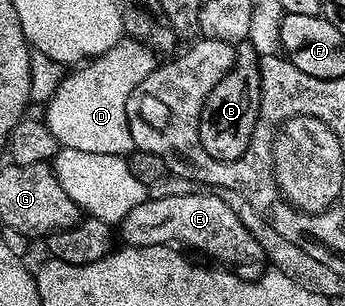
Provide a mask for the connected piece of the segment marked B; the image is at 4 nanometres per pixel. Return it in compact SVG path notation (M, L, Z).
M246 39L236 46L232 67L224 70L221 78L213 83L203 103L199 119L199 143L203 151L216 161L239 159L247 151L262 113L261 62L255 47Z

